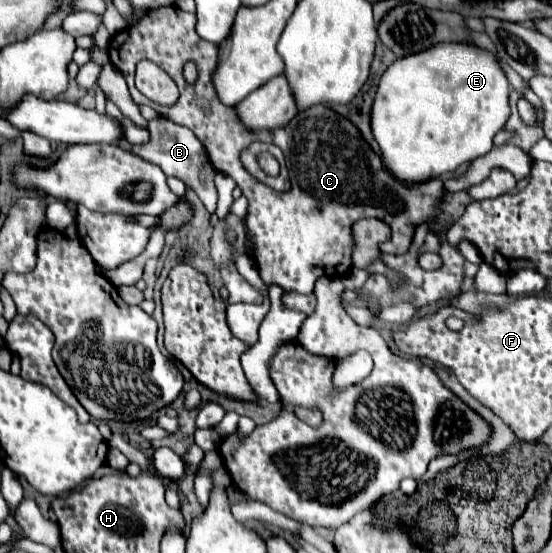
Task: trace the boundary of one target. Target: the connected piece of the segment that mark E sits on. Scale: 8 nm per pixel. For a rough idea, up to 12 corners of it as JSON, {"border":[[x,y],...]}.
{"border":[[469,42],[395,60],[371,112],[383,162],[429,180],[493,148],[499,60]]}

